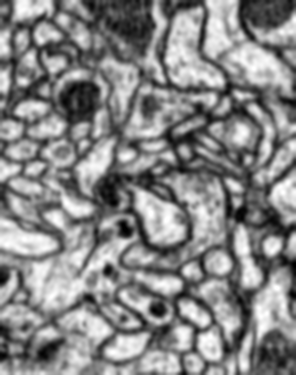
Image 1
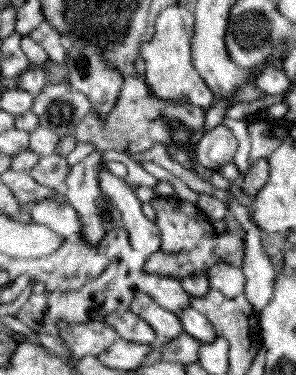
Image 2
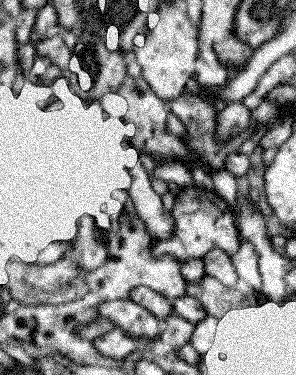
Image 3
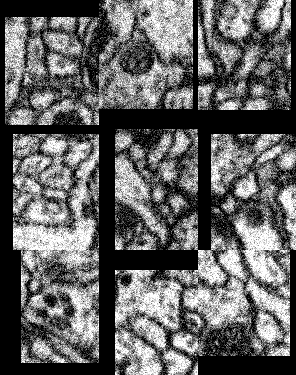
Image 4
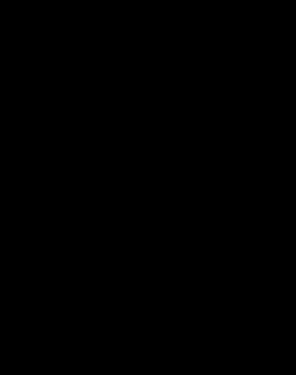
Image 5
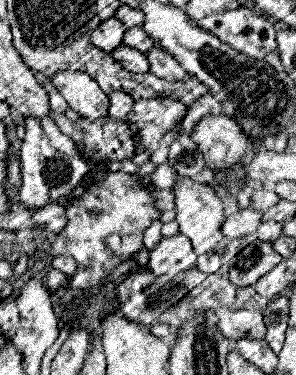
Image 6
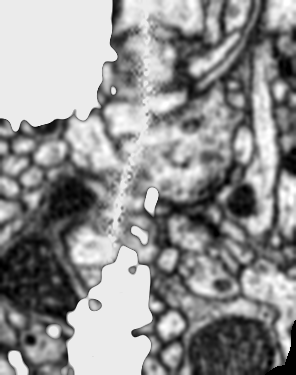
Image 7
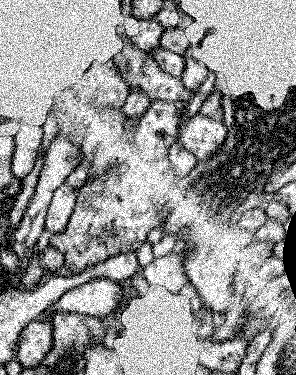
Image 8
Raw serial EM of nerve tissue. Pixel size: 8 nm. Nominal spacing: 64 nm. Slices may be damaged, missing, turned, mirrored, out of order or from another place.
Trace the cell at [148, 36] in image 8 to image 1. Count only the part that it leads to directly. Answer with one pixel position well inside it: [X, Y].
[212, 347]

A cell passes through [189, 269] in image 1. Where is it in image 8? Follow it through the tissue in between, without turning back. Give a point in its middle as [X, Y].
[137, 100]

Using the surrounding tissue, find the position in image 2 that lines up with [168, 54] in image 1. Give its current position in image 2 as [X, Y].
[157, 69]

